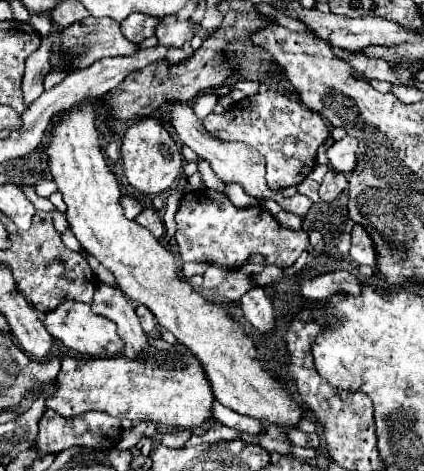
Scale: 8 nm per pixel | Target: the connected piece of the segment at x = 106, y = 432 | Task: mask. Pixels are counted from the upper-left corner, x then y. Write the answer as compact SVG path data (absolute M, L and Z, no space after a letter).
M46 409L44 415L40 417L38 423L38 437L36 437L36 449L40 451L40 455L44 453L60 453L64 449L70 449L74 445L84 447L84 449L94 449L94 451L106 451L116 447L118 439L120 439L120 421L106 415L106 413L82 413L82 415L74 415L74 419L66 419L62 415L58 415L56 411Z

